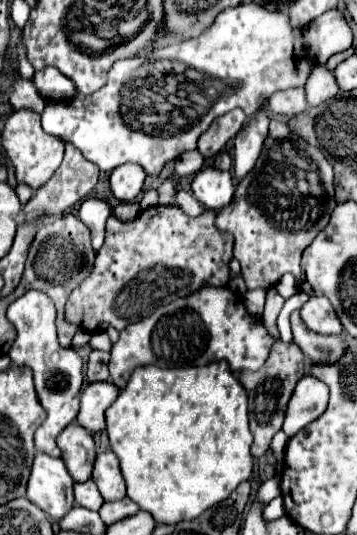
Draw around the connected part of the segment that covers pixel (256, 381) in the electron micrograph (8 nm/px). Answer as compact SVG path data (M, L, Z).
M290 342L290 346L274 344L266 364L260 370L238 372L238 380L246 388L248 400L250 400L248 412L250 412L250 430L254 434L254 442L252 442L252 456L254 458L260 458L270 450L272 436L282 428L288 400L294 392L296 382L304 376L304 362L306 360L304 360L302 350L298 348L298 344L294 344L294 342Z

